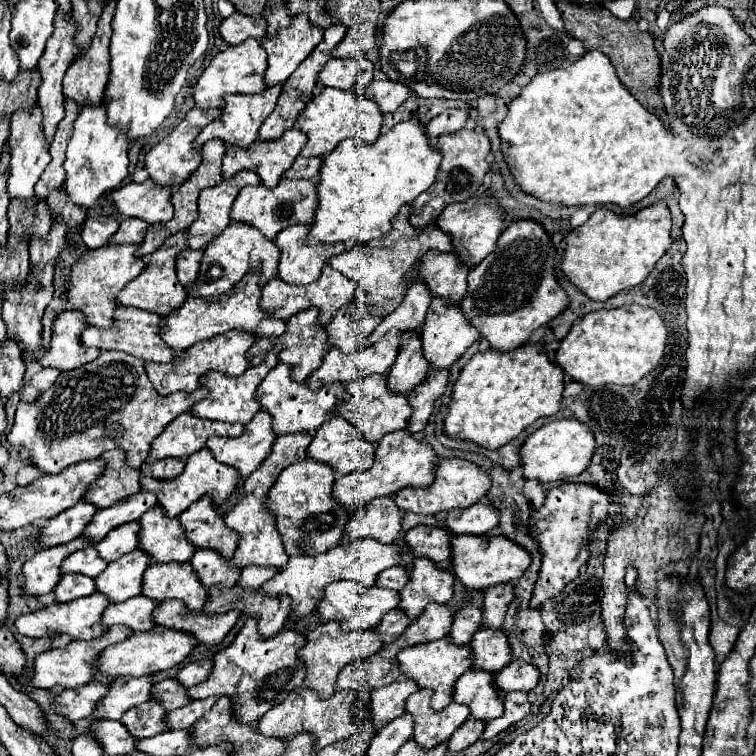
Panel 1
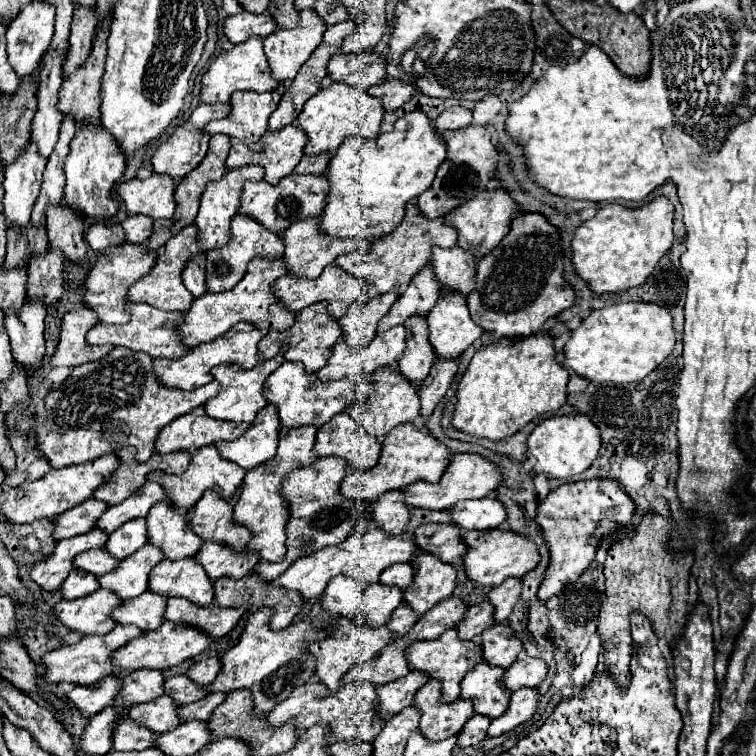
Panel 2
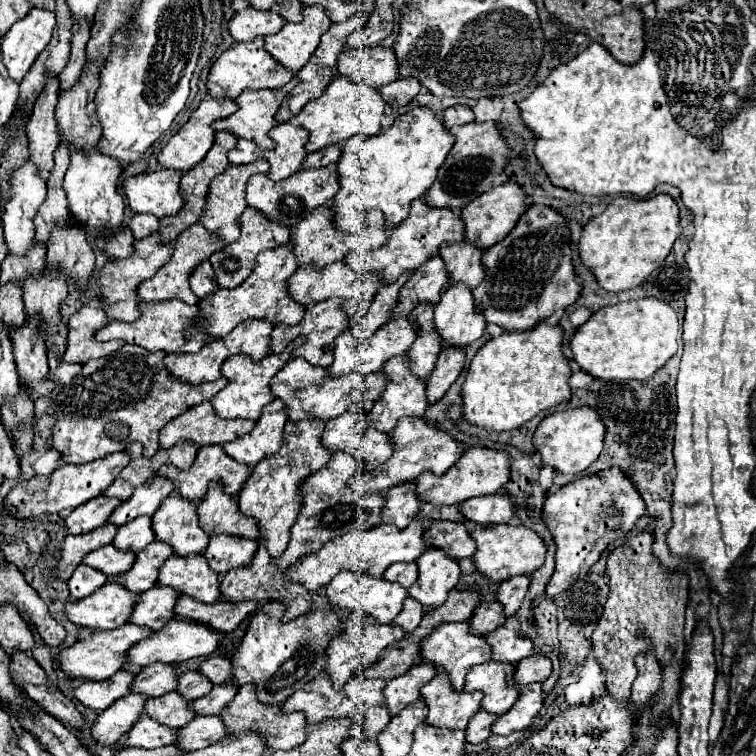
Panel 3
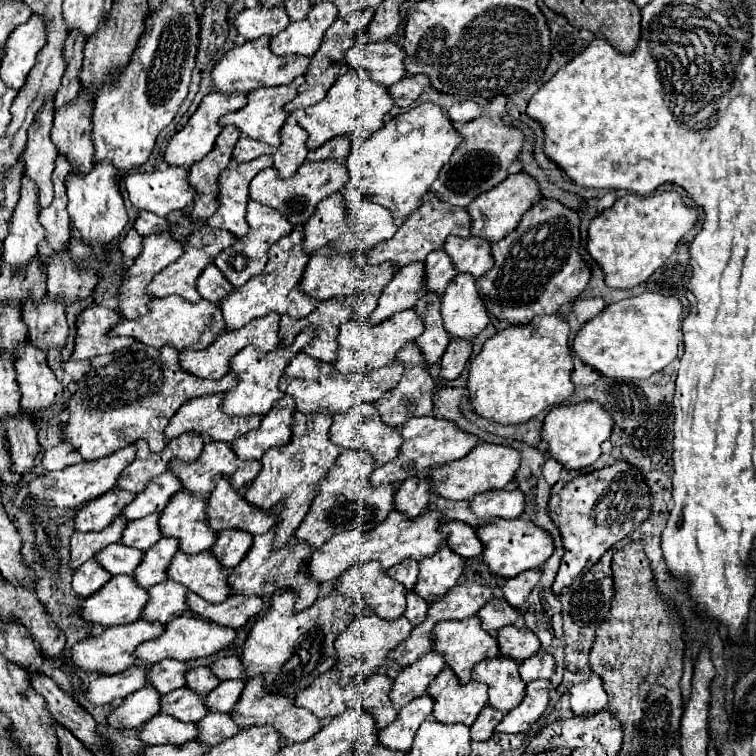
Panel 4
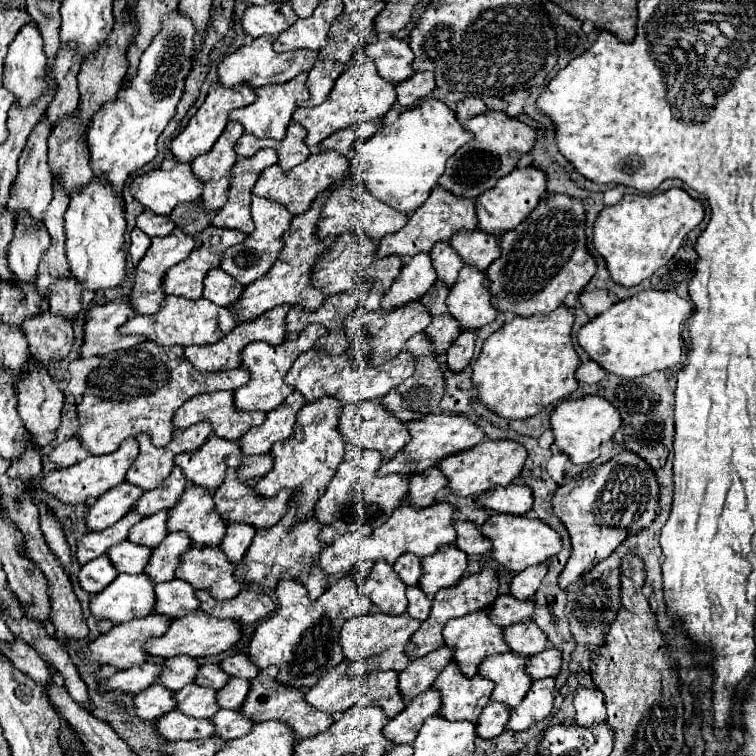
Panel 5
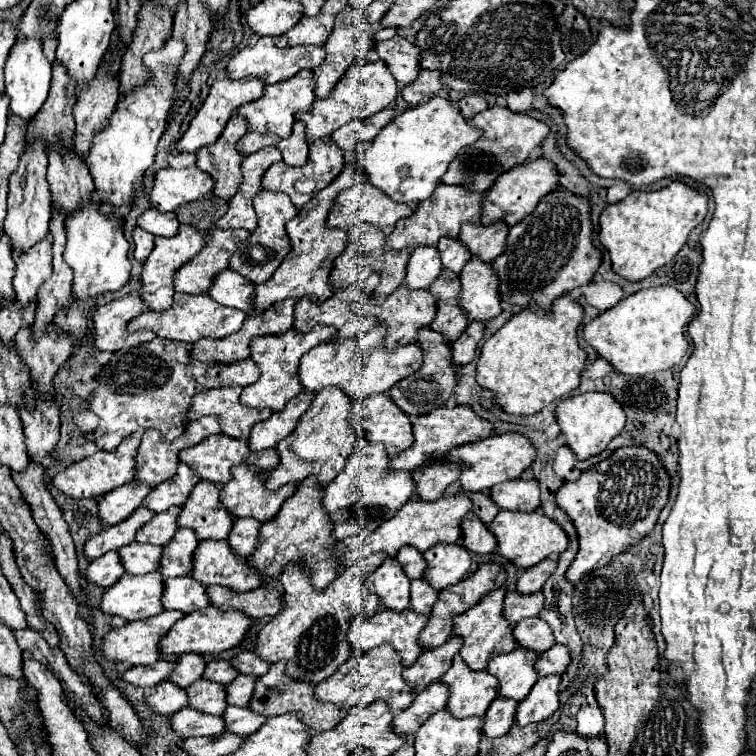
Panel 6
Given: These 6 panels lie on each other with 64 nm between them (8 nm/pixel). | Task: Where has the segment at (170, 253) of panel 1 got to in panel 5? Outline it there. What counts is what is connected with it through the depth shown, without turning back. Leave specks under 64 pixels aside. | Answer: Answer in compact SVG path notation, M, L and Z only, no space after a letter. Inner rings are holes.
M208 226L204 228L198 236L196 236L196 248L192 250L192 254L182 260L180 264L176 264L176 268L170 268L166 278L164 278L164 288L168 294L176 294L176 296L184 296L190 300L198 300L202 290L204 290L204 276L212 270L220 266L220 256L224 256L224 252L228 248L232 248L234 244L238 244L240 240L244 240L246 234L244 232L236 232L236 230L220 230L216 226Z

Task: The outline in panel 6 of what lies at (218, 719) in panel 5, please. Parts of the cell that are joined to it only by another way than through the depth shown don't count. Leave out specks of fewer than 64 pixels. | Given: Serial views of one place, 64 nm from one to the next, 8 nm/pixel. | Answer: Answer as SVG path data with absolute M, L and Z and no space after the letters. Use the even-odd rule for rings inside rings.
M228 706L222 716L226 720L226 730L242 736L256 732L256 728L260 728L260 724L264 724L266 720L266 716L256 716L256 712L252 712L250 708L236 708L236 706Z

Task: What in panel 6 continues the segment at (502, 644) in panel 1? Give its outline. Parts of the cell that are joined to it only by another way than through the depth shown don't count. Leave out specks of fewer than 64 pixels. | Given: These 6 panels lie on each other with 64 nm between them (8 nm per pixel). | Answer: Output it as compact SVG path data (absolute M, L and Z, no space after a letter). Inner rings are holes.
M528 618L528 620L522 620L520 624L516 624L514 638L520 646L536 650L536 652L544 652L544 650L552 648L552 644L554 644L552 628L548 628L548 624L544 624L544 620L540 620L540 618Z

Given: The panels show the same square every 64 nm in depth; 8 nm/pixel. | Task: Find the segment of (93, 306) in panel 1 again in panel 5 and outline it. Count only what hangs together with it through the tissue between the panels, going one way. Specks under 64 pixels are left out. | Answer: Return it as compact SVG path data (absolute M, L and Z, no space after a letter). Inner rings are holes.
M176 228L170 236L152 238L152 246L148 248L146 256L136 266L136 282L132 288L132 304L136 308L136 314L152 314L152 312L160 310L160 304L164 304L164 300L168 296L164 292L164 276L166 276L168 268L172 268L180 260L188 258L188 252L192 252L192 246L196 246L196 240L192 236L188 236L182 228Z

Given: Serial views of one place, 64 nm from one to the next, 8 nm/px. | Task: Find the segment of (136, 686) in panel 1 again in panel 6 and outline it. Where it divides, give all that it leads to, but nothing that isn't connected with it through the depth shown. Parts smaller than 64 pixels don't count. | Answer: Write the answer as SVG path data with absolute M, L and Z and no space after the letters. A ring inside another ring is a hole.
M182 654L168 680L182 686L182 688L188 688L188 684L202 678L204 668L206 668L204 656L200 656L200 654Z

